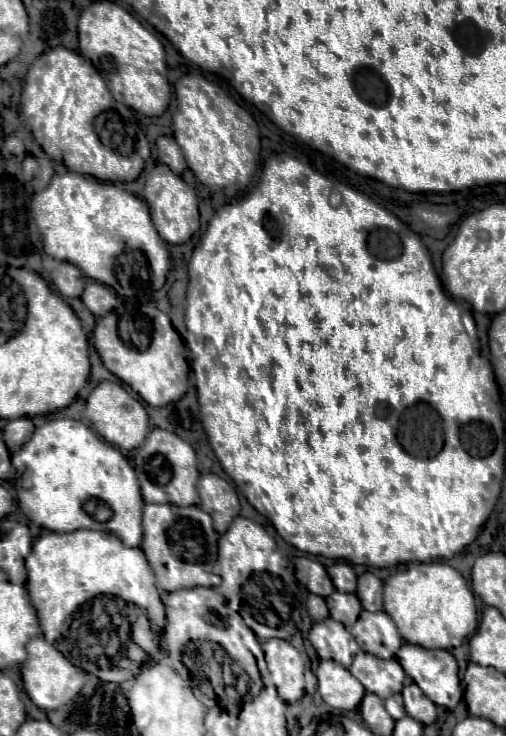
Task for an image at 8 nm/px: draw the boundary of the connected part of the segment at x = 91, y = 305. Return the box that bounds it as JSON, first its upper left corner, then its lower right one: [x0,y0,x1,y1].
[81,281,117,317]

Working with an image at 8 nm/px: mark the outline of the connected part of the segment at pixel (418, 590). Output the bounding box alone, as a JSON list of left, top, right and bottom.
[383,563,477,649]

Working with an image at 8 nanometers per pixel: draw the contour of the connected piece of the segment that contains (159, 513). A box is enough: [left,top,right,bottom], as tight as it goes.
[141,505,219,591]

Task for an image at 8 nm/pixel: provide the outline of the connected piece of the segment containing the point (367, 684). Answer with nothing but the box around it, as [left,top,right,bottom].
[349,651,405,699]

